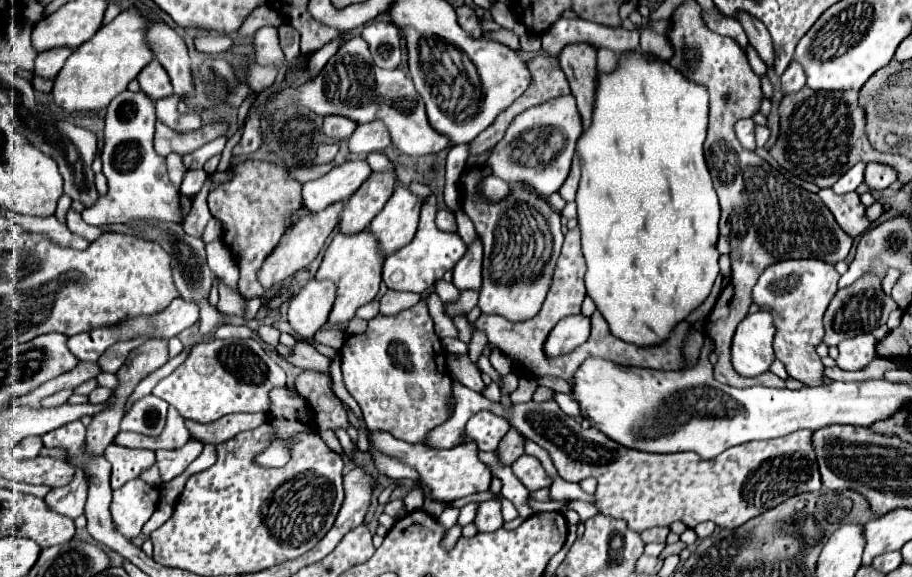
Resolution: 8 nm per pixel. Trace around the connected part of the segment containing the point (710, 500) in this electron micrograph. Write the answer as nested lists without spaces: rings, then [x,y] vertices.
[[[453,379],[451,389],[455,397],[455,413],[449,421],[427,435],[427,447],[451,449],[459,445],[465,435],[467,419],[481,409],[489,409],[495,415],[505,417],[511,427],[521,431],[527,439],[547,449],[553,465],[565,481],[577,483],[579,479],[595,477],[597,491],[593,503],[599,513],[625,519],[631,531],[637,533],[651,527],[665,527],[673,521],[681,521],[689,529],[703,521],[713,521],[723,529],[737,529],[765,509],[771,509],[793,495],[819,491],[823,485],[815,447],[811,447],[811,431],[795,431],[769,441],[743,443],[739,447],[729,447],[713,459],[701,459],[693,453],[661,455],[623,447],[613,439],[607,439],[607,435],[601,435],[597,427],[583,429],[581,423],[565,415],[555,401],[527,401],[505,411],[501,403],[485,399],[469,387],[463,387],[457,379]]]

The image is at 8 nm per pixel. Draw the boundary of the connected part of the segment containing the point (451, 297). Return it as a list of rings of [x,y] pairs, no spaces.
[[[439,279],[439,283],[435,283],[433,287],[435,287],[435,293],[441,297],[441,301],[443,301],[443,303],[455,301],[455,299],[459,297],[459,289],[457,289],[453,283],[445,281],[445,279]]]

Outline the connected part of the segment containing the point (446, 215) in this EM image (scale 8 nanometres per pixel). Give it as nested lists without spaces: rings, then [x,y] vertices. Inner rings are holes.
[[[439,209],[435,215],[435,223],[441,231],[457,231],[457,223],[455,223],[455,215],[447,209]]]

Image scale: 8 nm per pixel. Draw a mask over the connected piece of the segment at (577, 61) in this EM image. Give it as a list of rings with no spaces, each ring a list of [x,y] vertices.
[[[575,43],[563,47],[557,59],[569,79],[571,93],[577,99],[583,129],[587,129],[591,123],[591,105],[597,81],[597,47],[591,47],[587,43]]]

